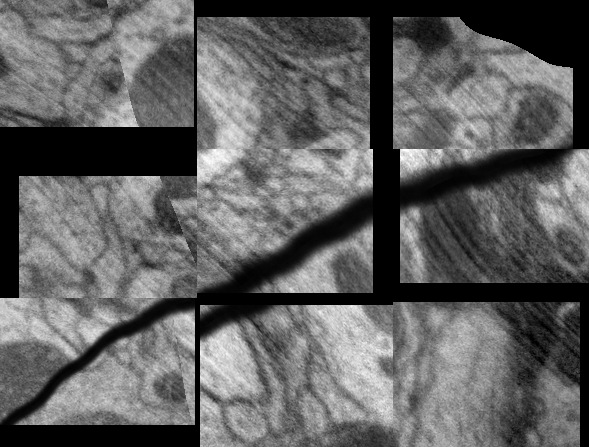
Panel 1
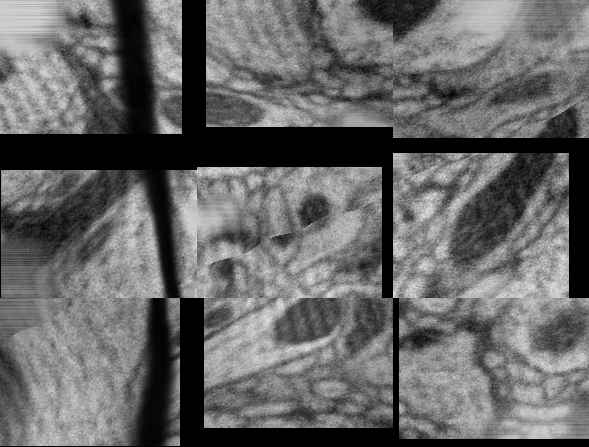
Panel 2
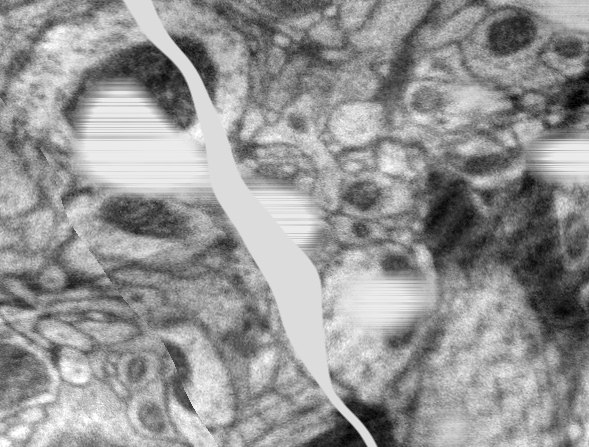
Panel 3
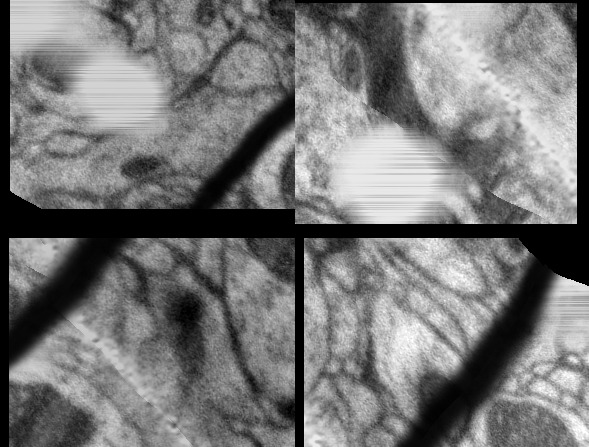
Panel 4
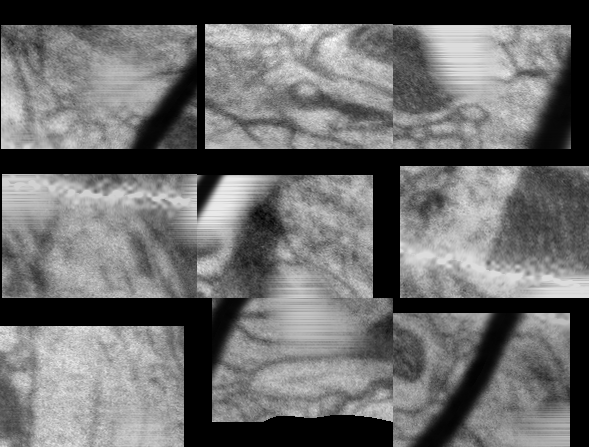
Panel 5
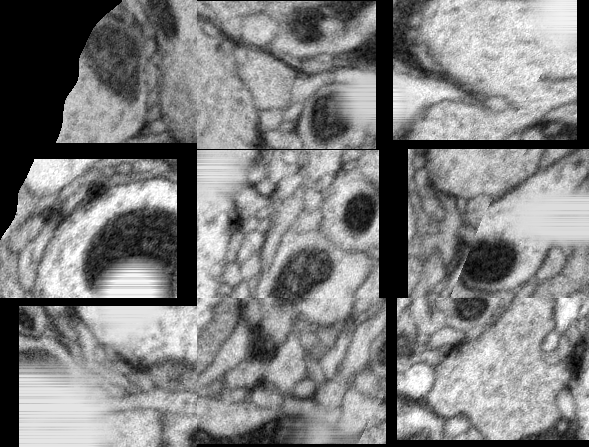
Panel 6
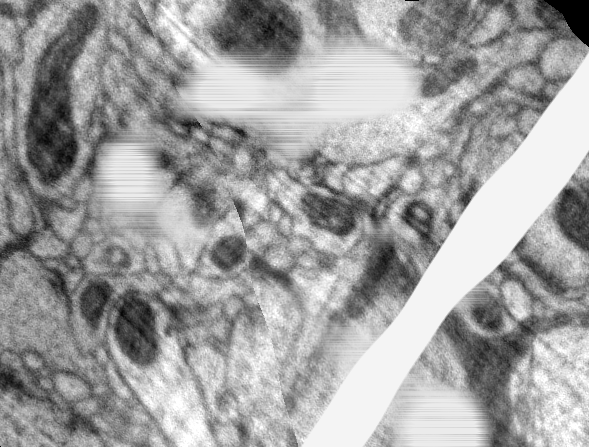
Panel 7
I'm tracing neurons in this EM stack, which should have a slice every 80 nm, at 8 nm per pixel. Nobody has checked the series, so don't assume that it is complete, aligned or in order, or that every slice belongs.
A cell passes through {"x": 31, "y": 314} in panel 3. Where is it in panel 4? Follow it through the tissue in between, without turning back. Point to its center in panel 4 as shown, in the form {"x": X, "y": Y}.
{"x": 208, "y": 267}

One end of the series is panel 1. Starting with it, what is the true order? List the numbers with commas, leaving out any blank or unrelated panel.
1, 3, 5, 4, 6, 7, 2

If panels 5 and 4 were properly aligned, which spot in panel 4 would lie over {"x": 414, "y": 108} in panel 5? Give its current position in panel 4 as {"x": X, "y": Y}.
{"x": 557, "y": 424}

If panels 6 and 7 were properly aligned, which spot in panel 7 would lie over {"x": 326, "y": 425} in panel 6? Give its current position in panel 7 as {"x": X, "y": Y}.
{"x": 52, "y": 184}

